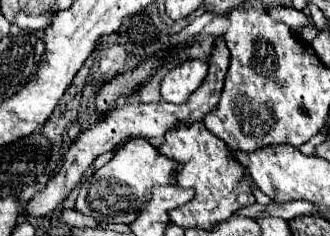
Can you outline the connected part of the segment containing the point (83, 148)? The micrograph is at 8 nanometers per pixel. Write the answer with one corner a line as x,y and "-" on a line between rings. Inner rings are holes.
221,36
215,38
215,46
211,50
211,56
209,56
207,64
209,64
209,74
207,74
205,82
189,96
187,102
183,102
183,104
167,104
167,102
125,104
125,102
119,102
113,112
109,112
105,118
95,122
89,130
81,132
75,138
75,142
69,146
69,150
65,152
59,172
45,184
45,188
41,192
37,192
27,202
27,208
25,208
27,216
51,214
71,194
71,190
81,182
85,170
95,162
95,158
105,154
105,152
111,152
113,148
117,148
127,138
161,138
169,128
173,128
181,122
183,124
193,124
193,122
203,120
205,114
217,106
221,90
223,90
223,80
225,80
225,74
227,74
227,68
229,68
229,50
227,50

